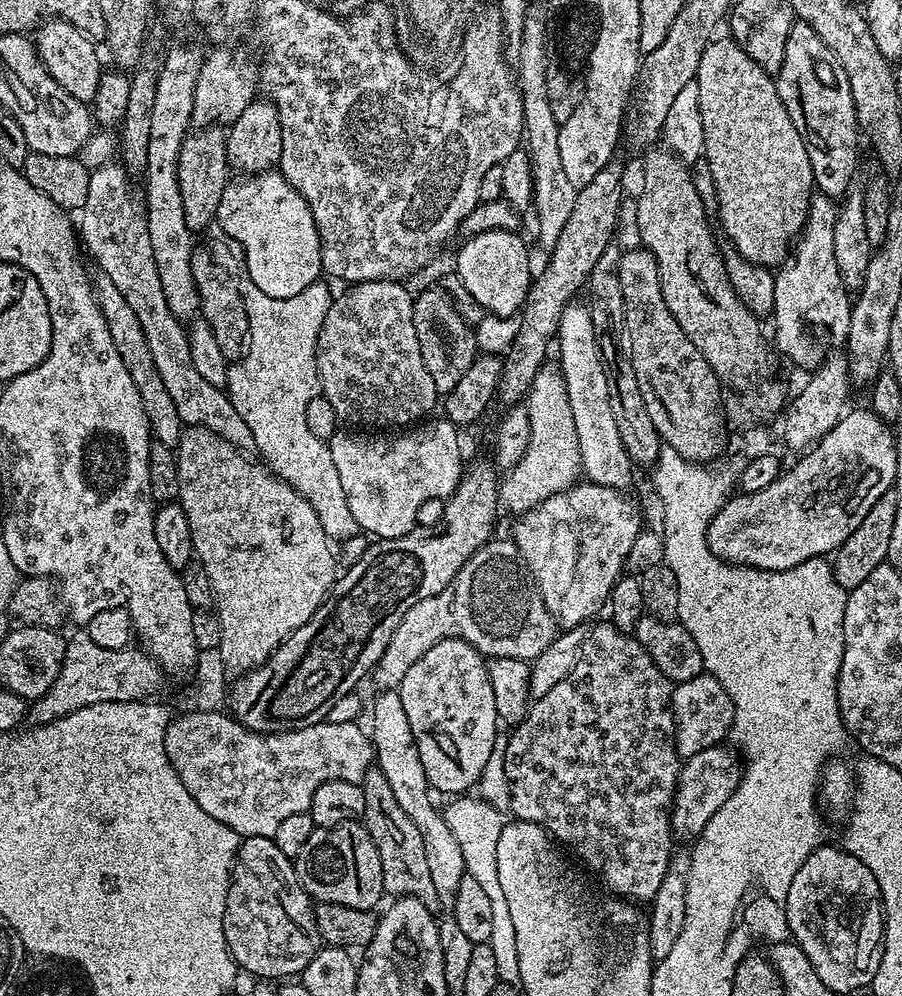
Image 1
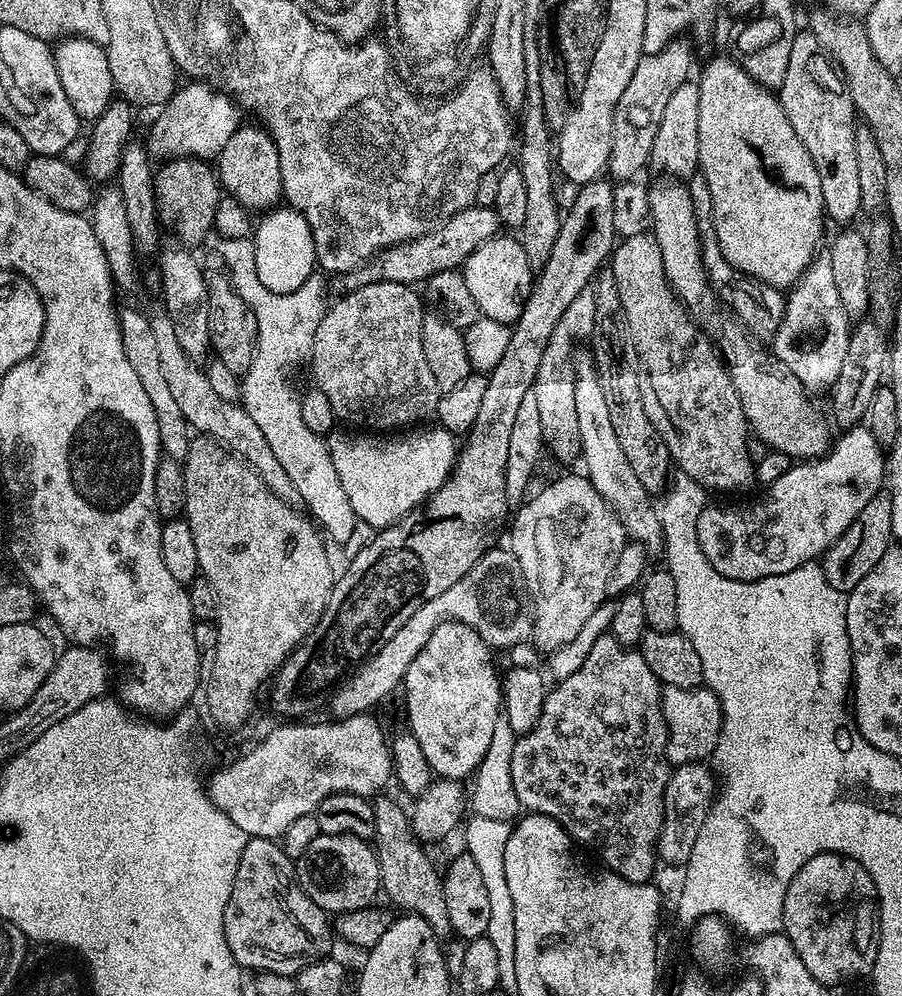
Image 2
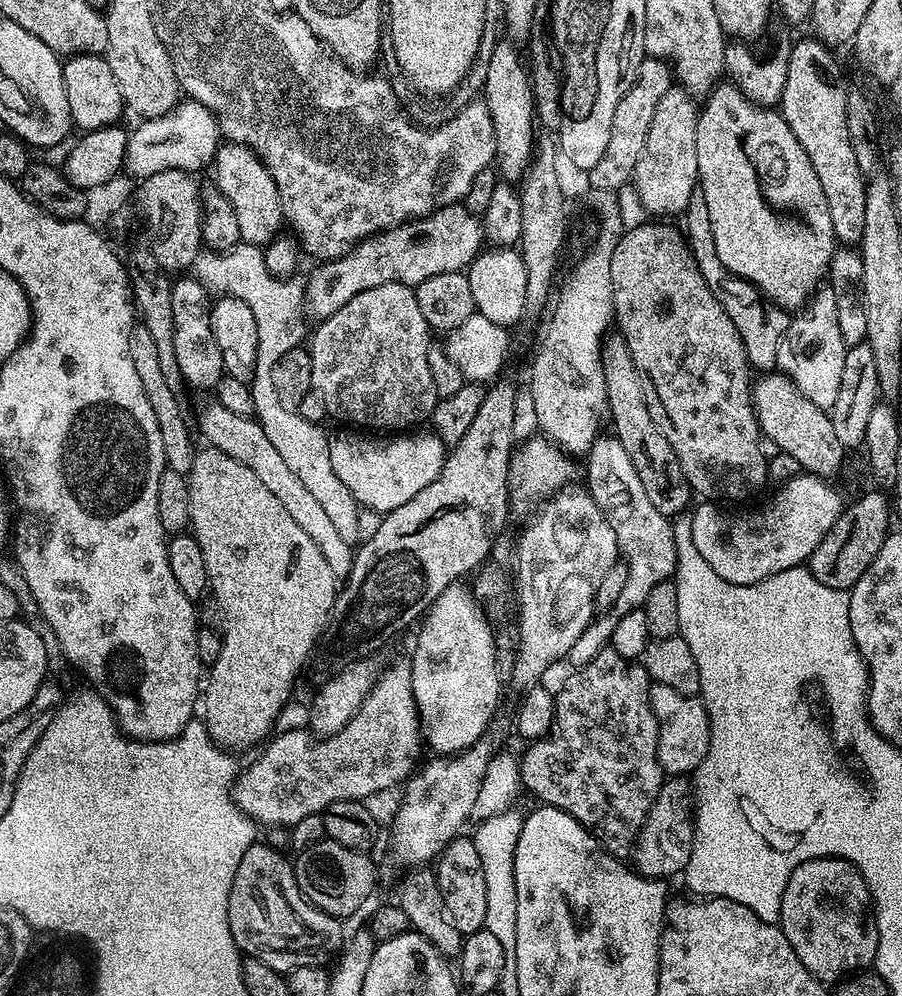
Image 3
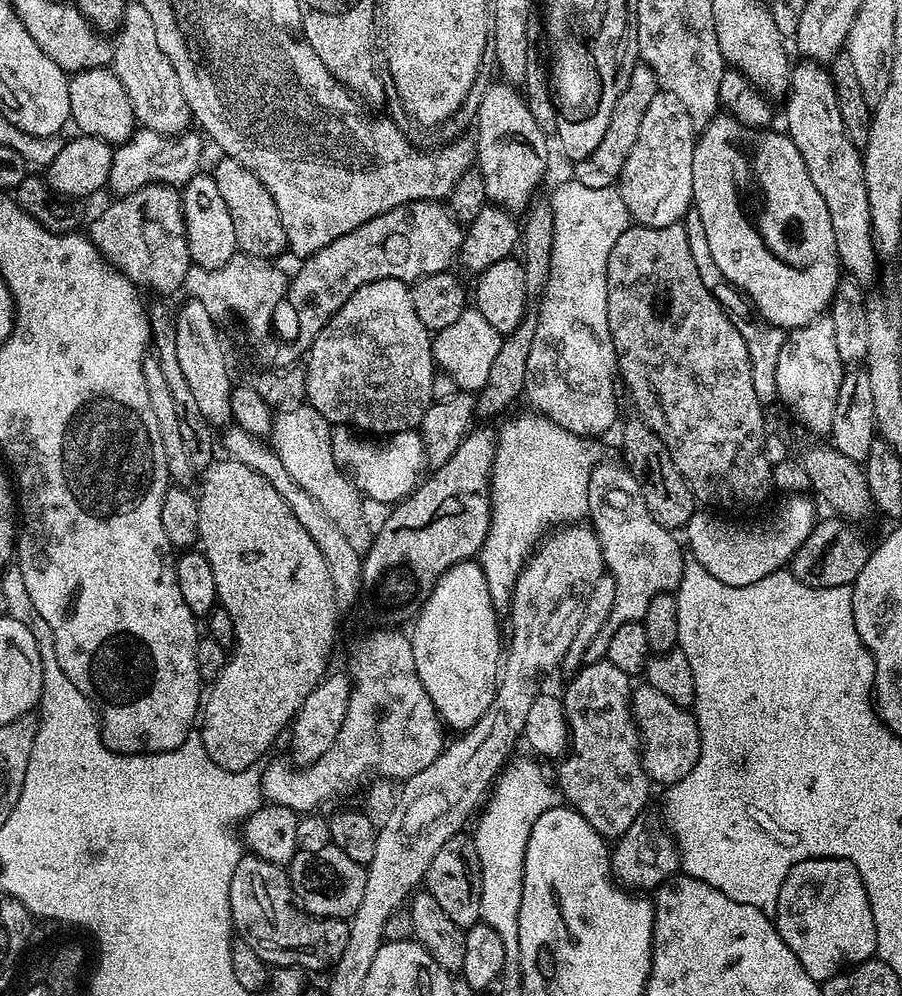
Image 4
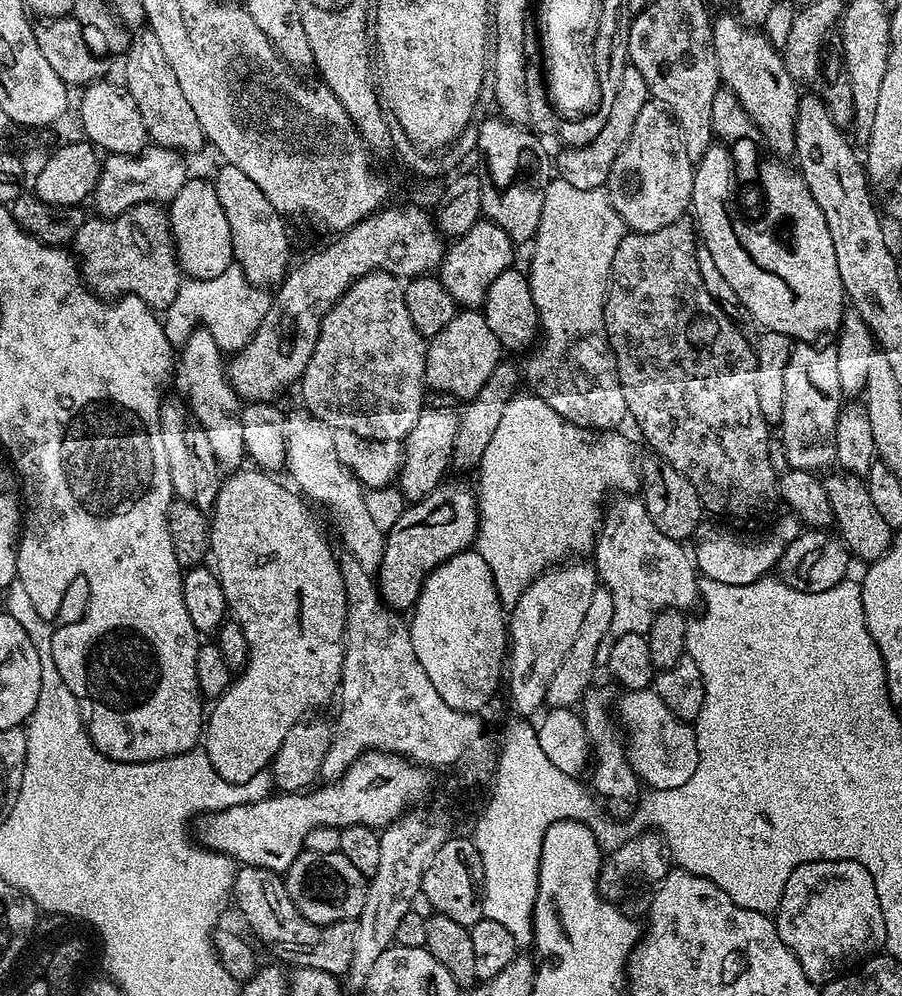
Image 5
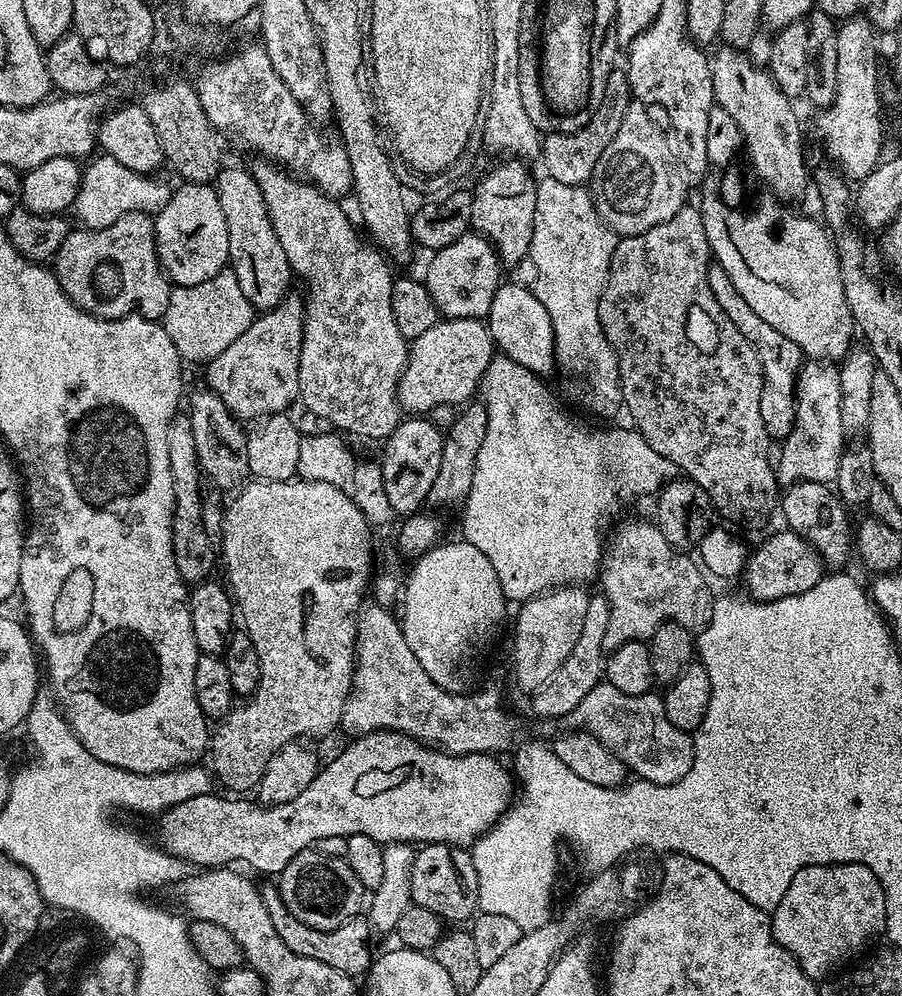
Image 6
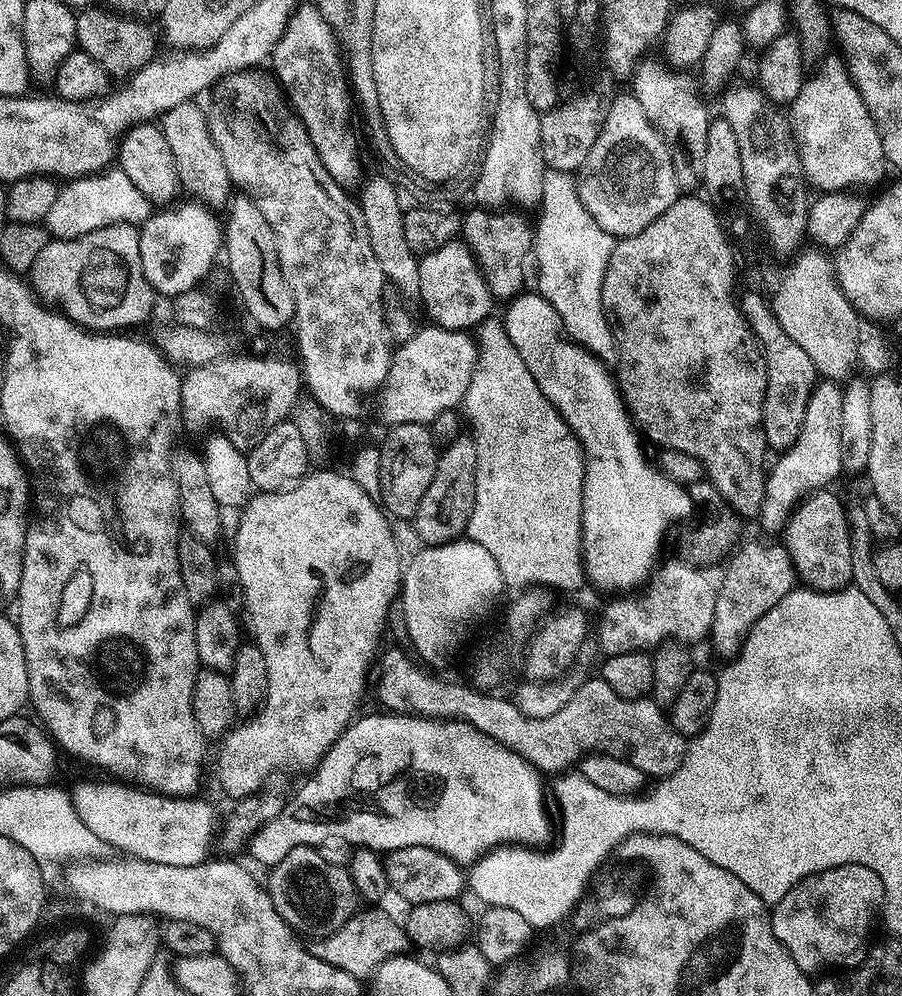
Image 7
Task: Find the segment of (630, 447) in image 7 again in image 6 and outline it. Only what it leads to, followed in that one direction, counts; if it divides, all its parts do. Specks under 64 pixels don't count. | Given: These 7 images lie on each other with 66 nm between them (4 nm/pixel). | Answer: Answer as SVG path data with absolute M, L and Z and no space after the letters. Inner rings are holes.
M501 283L500 289L494 294L494 302L490 302L486 323L493 345L514 362L526 366L541 378L547 377L546 374L551 368L557 367L550 314L546 314L546 306L538 302L531 287Z

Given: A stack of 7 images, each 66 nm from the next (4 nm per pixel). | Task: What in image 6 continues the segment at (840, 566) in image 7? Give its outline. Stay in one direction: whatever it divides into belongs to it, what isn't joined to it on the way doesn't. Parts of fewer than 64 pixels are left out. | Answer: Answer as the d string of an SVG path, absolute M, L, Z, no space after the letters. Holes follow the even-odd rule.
M798 482L787 485L778 500L778 508L784 511L784 520L789 529L797 532L832 570L840 570L854 552L854 528L848 525L849 509L845 507L837 493L829 485L818 482Z

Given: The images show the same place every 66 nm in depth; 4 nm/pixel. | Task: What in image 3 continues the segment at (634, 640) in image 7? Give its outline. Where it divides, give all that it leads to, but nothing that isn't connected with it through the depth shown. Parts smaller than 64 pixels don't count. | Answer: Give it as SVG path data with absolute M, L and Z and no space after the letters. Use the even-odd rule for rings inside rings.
M600 434L592 443L592 448L586 453L588 460L588 485L586 491L594 498L598 510L610 522L610 530L614 530L616 547L626 566L626 586L622 586L622 594L618 594L616 603L616 616L605 615L602 620L603 627L618 622L626 614L643 605L645 598L664 580L672 580L676 575L676 547L674 546L674 530L672 520L663 516L653 506L642 487L642 481L622 442L618 442L615 435Z

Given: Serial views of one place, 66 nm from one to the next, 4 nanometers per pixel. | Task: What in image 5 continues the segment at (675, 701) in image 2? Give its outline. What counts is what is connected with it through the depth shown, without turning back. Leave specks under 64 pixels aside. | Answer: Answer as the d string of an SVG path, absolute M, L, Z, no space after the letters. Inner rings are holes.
M643 688L642 690L638 690L637 692L625 691L623 693L624 697L620 700L620 720L618 716L618 724L622 729L623 739L626 741L626 751L628 754L628 761L630 762L630 766L636 771L636 775L640 777L641 781L649 789L657 788L658 790L674 790L674 786L682 786L686 781L690 779L692 775L694 775L694 770L698 767L698 758L700 755L698 754L698 742L696 741L696 730L695 727L689 721L679 720L675 714L666 706L666 702L662 702L662 698L658 698L658 694L654 690L649 690Z

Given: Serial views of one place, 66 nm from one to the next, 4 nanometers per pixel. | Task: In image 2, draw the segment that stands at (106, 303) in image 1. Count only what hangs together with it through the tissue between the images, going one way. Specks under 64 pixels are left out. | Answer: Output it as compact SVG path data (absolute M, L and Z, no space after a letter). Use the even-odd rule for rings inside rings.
M136 308L119 309L120 333L122 334L122 350L126 350L126 358L133 368L134 374L142 382L146 394L150 397L150 406L154 406L154 418L158 418L158 438L164 456L172 456L175 460L183 461L192 445L193 437L186 418L182 418L182 410L178 406L170 391L170 385L162 374L162 361L158 355L158 345L154 339L152 321L143 316Z

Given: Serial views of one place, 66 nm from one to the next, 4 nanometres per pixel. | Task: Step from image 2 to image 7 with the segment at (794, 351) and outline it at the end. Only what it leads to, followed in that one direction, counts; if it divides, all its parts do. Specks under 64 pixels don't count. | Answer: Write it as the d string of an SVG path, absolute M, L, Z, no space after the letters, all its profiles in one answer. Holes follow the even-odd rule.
M820 382L806 402L806 418L802 418L802 430L798 430L794 446L783 449L778 464L767 469L758 523L768 532L783 533L785 524L800 502L813 492L832 486L843 472L842 388L836 382Z

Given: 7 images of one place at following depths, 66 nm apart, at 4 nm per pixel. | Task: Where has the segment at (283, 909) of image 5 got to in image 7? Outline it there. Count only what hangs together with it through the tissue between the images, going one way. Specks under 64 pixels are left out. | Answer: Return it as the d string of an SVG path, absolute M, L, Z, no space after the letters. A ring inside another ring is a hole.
M357 910L338 930L328 932L325 940L316 940L310 944L314 958L322 958L330 962L338 970L346 970L357 978L371 977L376 967L386 962L392 956L403 956L409 951L408 935L404 932L404 925L399 919L387 916L380 910Z

